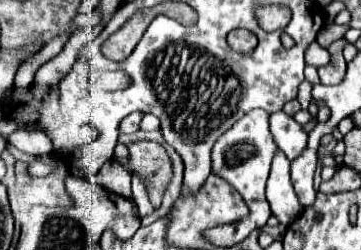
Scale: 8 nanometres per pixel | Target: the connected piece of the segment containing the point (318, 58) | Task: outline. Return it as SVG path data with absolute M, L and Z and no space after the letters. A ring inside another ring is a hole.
M317 41L310 44L305 51L305 62L307 65L315 66L316 68L326 65L330 61L329 52L321 48Z

